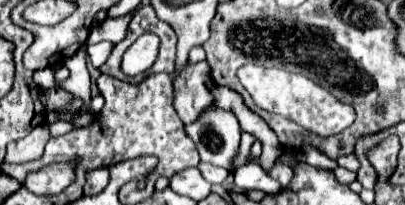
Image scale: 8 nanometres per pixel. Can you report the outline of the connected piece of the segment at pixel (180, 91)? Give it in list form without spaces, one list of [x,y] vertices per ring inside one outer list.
[[[206,62],[186,64],[186,68],[174,80],[176,112],[184,124],[196,122],[206,112],[206,108],[214,104],[214,98],[206,88],[208,74],[210,68]]]

